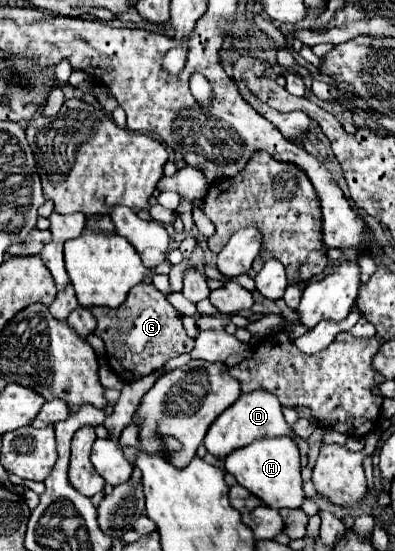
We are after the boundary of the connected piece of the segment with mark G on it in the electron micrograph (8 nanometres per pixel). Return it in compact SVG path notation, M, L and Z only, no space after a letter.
M139 283L129 293L127 301L117 309L93 307L93 317L97 319L95 335L103 339L111 369L129 383L153 373L169 359L189 353L193 349L193 339L185 333L181 325L181 315L173 309L167 297L153 285Z

